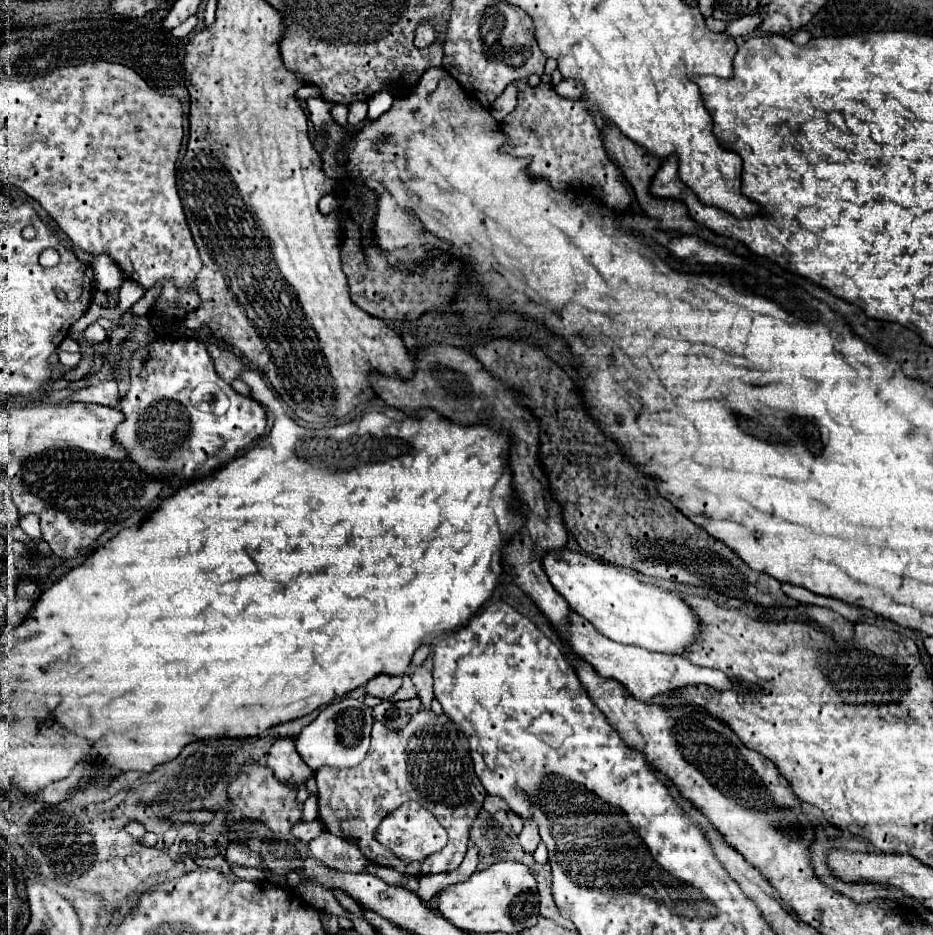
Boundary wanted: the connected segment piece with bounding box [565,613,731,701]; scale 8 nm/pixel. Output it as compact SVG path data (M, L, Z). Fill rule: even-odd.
M577 613L569 615L565 641L571 649L571 653L575 653L583 661L587 661L601 677L619 681L627 689L627 693L631 693L631 697L635 697L639 701L647 701L647 699L667 693L675 687L687 687L687 685L699 685L699 683L709 685L713 689L729 689L731 687L731 681L725 677L725 673L721 673L717 669L709 669L709 667L697 667L681 655L665 655L665 653L647 651L643 647L615 643L615 641L599 635L595 631L595 627Z

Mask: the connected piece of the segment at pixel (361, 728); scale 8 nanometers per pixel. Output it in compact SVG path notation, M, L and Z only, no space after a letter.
M351 699L351 705L347 703L333 703L327 705L319 717L309 723L301 735L295 739L297 753L301 759L317 771L323 765L329 767L355 767L361 763L361 759L367 755L369 749L369 733L371 733L373 717L371 717L371 707L367 707L363 701L359 705L359 699Z

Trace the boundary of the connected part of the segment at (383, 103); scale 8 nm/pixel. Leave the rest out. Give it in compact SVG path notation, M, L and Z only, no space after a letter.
M383 89L383 91L377 91L371 99L369 99L369 119L377 119L381 117L383 111L389 111L393 105L393 95L391 91Z

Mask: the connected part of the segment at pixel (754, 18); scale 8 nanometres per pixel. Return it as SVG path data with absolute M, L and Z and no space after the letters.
M745 15L745 17L737 19L737 21L733 21L733 23L727 27L727 33L729 33L731 37L737 37L737 35L749 37L751 33L757 31L757 27L761 25L761 21L763 21L763 19L761 19L759 15Z

